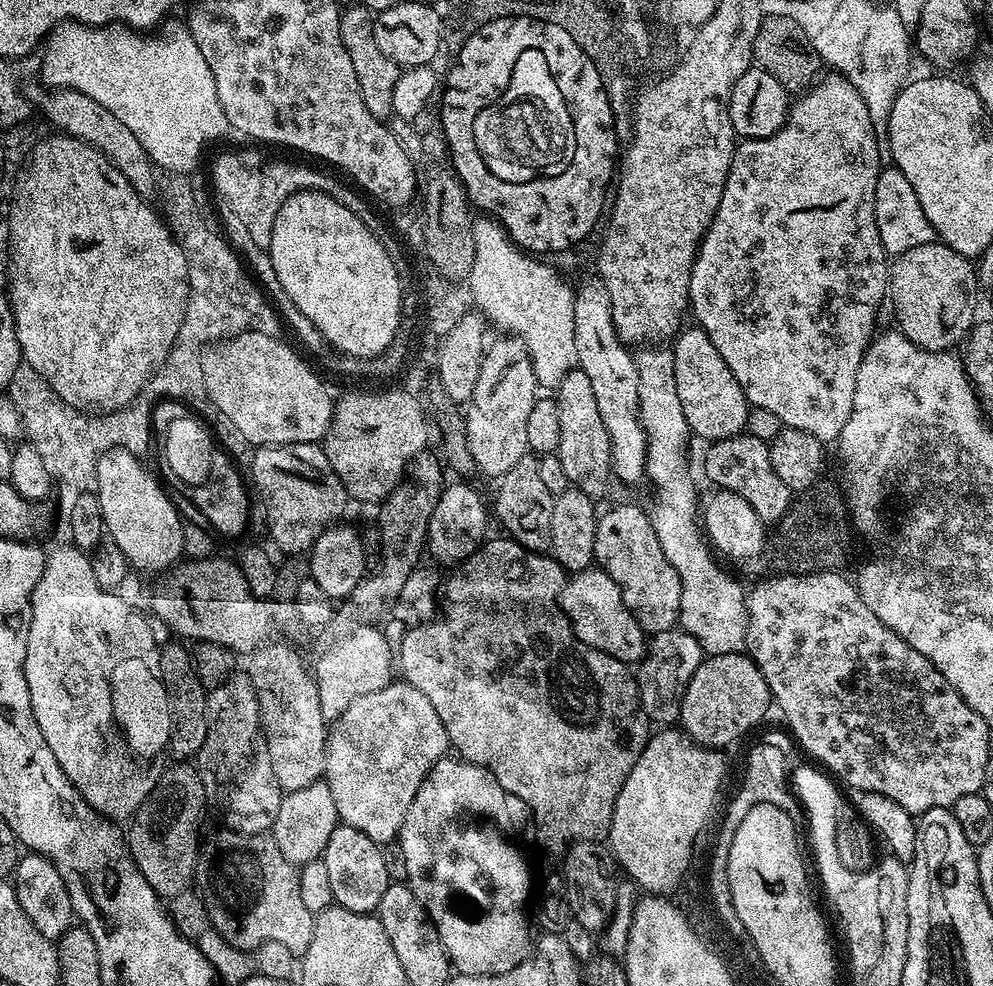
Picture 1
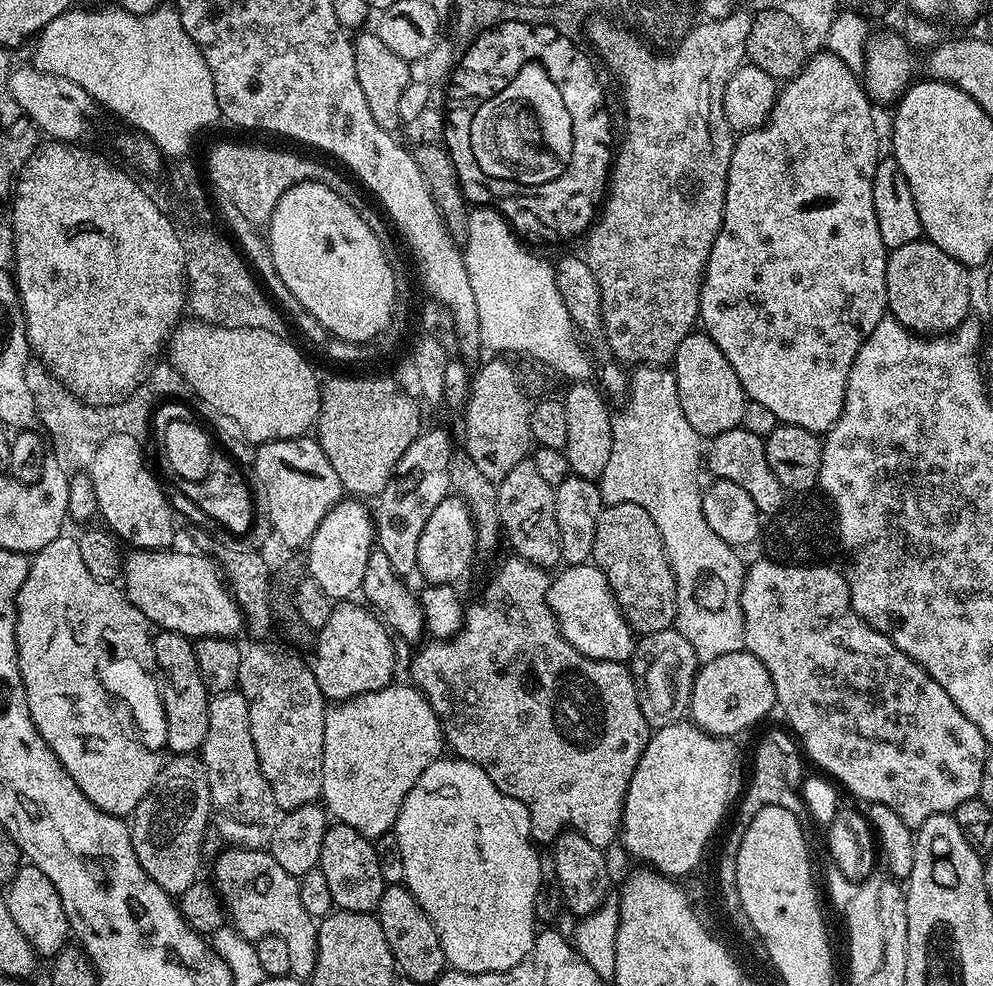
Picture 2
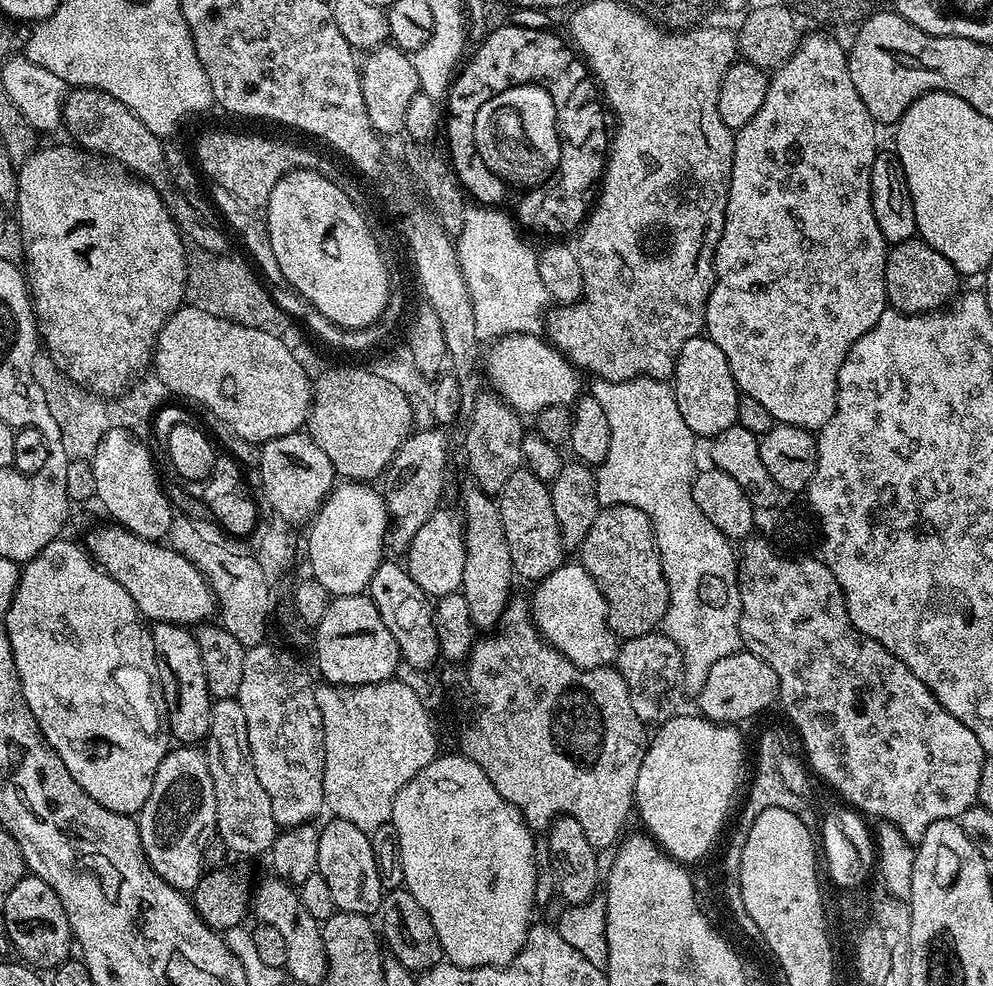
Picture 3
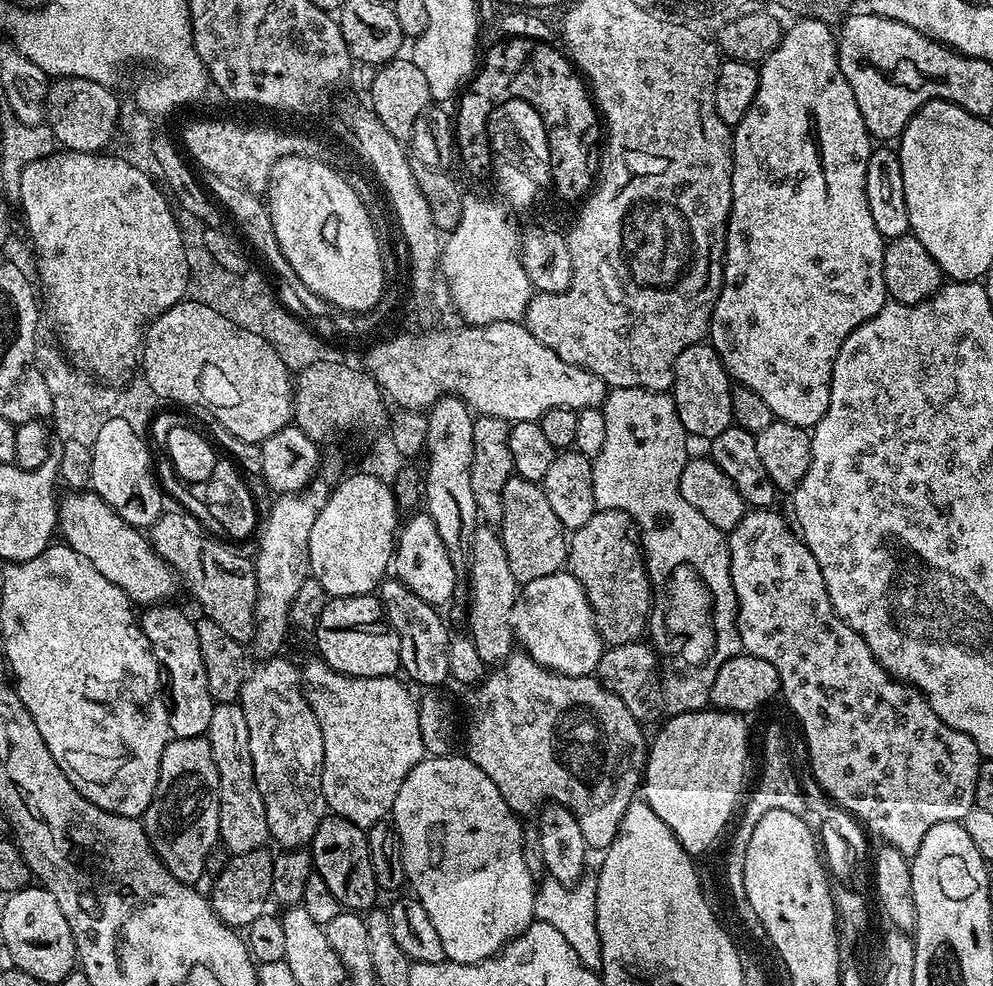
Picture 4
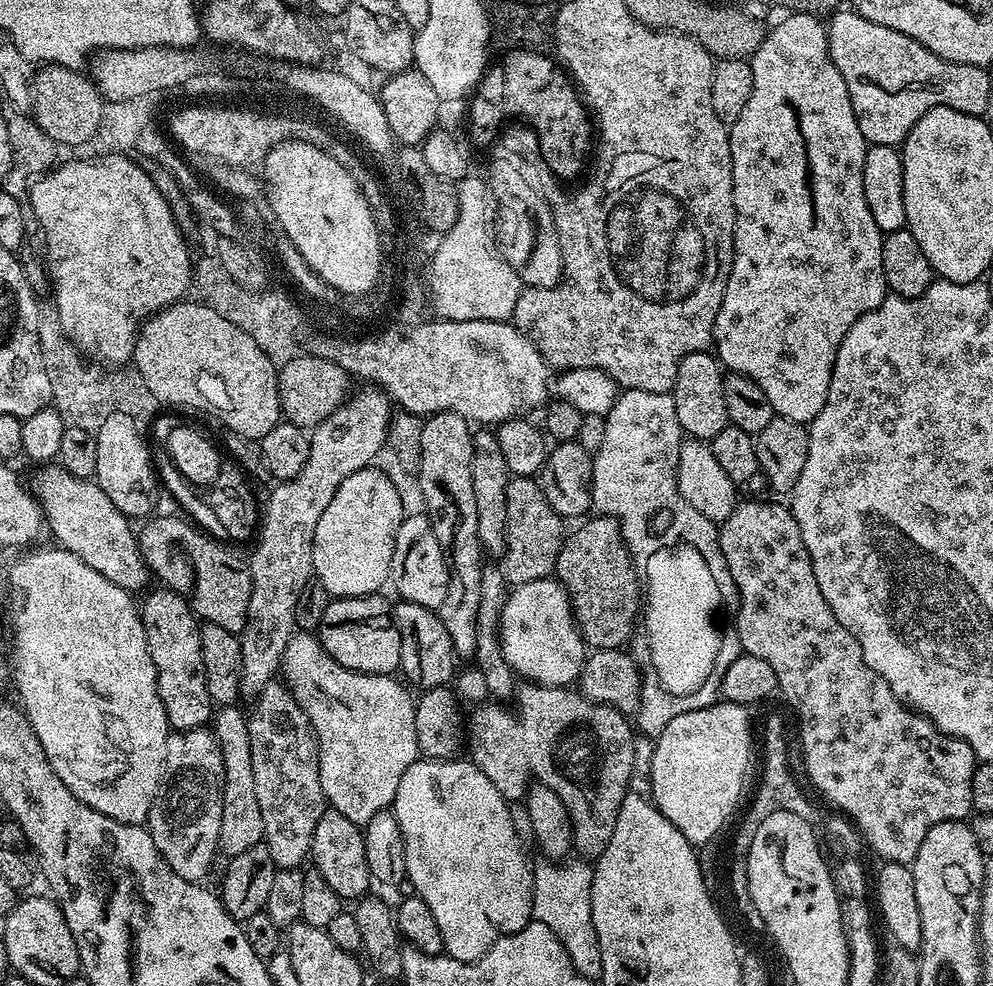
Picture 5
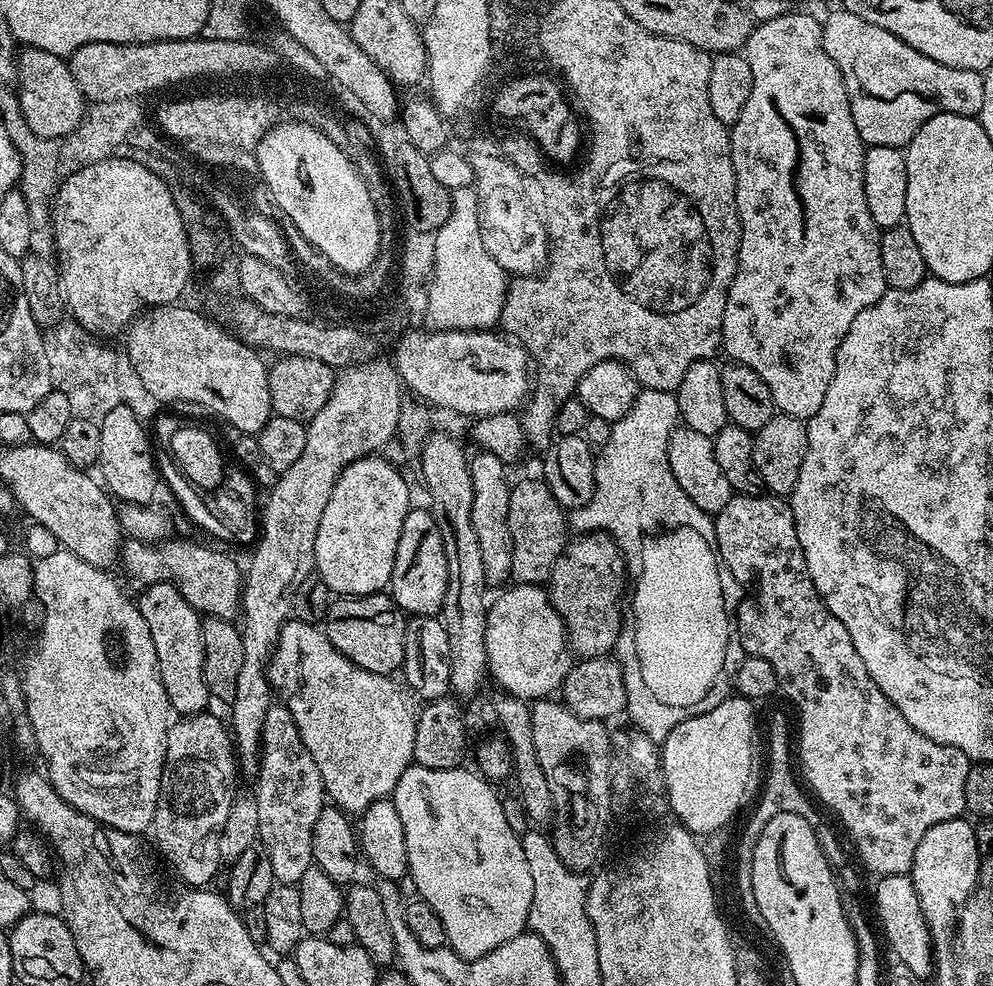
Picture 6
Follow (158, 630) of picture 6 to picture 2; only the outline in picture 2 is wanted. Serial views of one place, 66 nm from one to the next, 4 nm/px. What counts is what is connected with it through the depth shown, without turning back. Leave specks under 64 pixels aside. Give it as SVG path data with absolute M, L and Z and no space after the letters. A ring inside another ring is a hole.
M157 631L151 637L151 659L160 667L162 677L162 693L168 731L167 751L172 754L196 754L204 747L206 730L210 726L208 702L210 693L202 682L202 674L198 674L198 658L196 645L191 639L177 632Z

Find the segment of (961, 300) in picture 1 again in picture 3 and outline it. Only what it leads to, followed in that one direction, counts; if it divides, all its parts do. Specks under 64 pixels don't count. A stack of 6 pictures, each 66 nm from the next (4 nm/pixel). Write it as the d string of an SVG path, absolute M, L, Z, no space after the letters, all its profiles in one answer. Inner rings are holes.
M919 237L891 245L885 255L884 285L889 307L893 311L908 315L937 311L957 295L960 288L958 282L960 275L954 270L954 266Z

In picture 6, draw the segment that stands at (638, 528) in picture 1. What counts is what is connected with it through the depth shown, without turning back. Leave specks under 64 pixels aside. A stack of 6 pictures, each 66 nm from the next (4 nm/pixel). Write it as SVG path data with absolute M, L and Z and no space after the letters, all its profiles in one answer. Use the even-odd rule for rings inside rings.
M584 534L564 545L548 576L548 597L564 619L577 657L607 656L620 640L620 595L624 592L624 560L620 556L624 557L621 549L607 535Z

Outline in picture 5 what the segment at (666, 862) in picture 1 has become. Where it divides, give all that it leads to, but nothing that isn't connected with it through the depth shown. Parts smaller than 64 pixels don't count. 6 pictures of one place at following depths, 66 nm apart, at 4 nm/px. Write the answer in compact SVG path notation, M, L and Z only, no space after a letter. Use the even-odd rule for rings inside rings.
M721 699L702 710L690 710L686 714L678 714L655 737L656 749L652 752L652 792L650 799L656 809L694 846L701 846L707 840L715 841L725 831L726 825L734 813L730 810L730 802L736 800L738 785L748 780L748 763L752 760L752 720L748 717L749 709L743 704L735 704Z

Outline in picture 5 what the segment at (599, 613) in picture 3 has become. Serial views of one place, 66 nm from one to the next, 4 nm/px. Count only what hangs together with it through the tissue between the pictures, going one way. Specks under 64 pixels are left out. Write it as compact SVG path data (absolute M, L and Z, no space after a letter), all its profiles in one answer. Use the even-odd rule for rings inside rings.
M549 578L515 585L500 610L499 637L502 654L517 677L544 688L563 688L579 681L586 645L572 616L568 590L559 580Z

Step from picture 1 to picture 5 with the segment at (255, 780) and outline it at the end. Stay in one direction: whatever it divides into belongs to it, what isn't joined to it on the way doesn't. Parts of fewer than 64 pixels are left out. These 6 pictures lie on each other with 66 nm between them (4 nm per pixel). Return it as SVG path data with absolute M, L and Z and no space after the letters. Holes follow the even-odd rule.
M224 706L215 713L214 731L218 738L218 746L222 750L222 766L224 767L224 789L222 790L222 826L220 827L221 853L231 858L242 854L242 850L250 850L250 846L261 843L264 838L262 813L259 810L257 791L254 786L254 769L251 762L251 740L248 733L248 722L245 713L239 712L239 707Z

